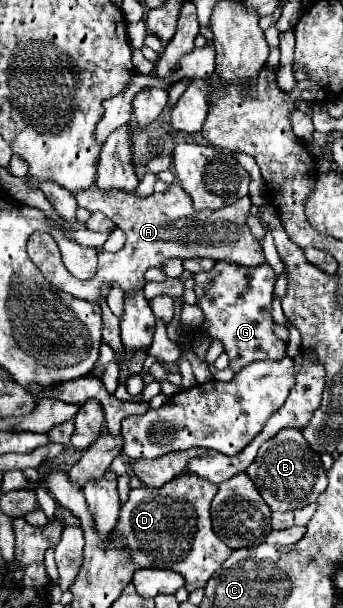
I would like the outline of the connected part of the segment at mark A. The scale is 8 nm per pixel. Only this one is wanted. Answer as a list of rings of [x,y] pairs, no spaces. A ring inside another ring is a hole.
[[[171,184],[167,192],[151,194],[149,198],[137,198],[131,192],[121,192],[121,190],[97,190],[97,186],[91,186],[89,190],[79,190],[75,198],[77,198],[77,204],[81,204],[89,212],[103,212],[127,236],[125,246],[118,252],[98,253],[95,276],[81,282],[79,278],[73,278],[65,270],[61,262],[61,252],[51,234],[47,232],[31,234],[27,242],[27,252],[33,264],[43,272],[43,276],[49,282],[53,282],[55,288],[75,298],[101,304],[103,284],[111,288],[119,286],[125,294],[139,292],[146,284],[143,274],[147,268],[163,266],[165,260],[171,260],[171,258],[181,258],[181,260],[211,258],[211,260],[225,260],[239,266],[259,266],[265,262],[265,256],[261,248],[257,246],[257,240],[249,234],[249,228],[245,226],[245,218],[251,208],[249,196],[243,196],[221,210],[195,210],[189,194],[179,184]]]

